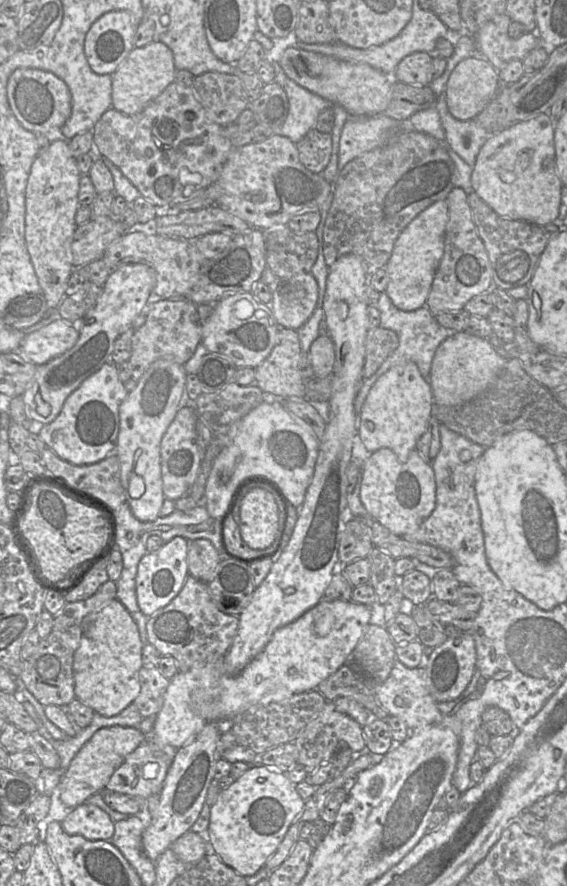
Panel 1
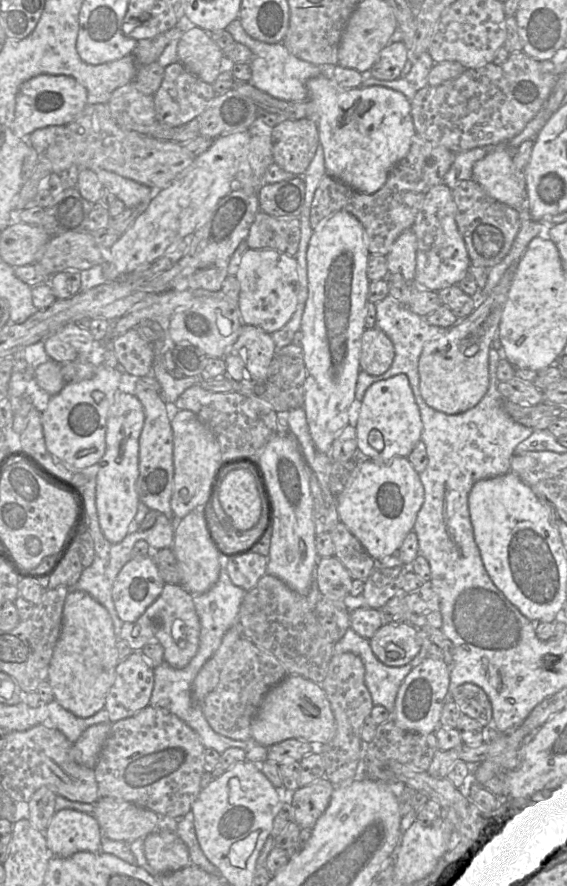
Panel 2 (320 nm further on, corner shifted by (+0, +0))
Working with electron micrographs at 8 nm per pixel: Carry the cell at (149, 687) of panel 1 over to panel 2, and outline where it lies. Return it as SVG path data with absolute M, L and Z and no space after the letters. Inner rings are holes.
M134 651L126 659L121 659L116 667L116 678L105 701L105 709L109 714L109 722L131 717L150 705L154 688L154 668L143 656L141 651Z

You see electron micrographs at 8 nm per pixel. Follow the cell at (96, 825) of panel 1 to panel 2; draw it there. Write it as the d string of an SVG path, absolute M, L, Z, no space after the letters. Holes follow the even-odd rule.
M73 809L56 811L44 835L52 856L65 858L77 852L101 852L103 833L92 814Z

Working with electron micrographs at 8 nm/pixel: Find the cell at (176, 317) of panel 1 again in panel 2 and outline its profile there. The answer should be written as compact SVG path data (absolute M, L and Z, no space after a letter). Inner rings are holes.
M131 328L112 340L112 348L118 363L126 372L136 377L144 377L152 372L153 343L142 339L136 328Z

